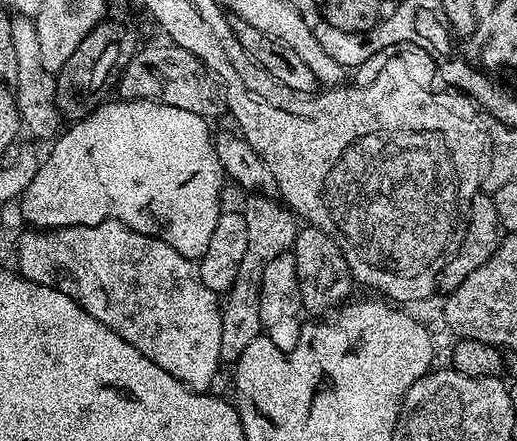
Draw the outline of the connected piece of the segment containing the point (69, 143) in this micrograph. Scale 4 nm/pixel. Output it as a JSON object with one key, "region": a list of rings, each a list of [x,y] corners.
{"region":[[[117,97],[114,100],[114,103],[102,103],[87,118],[74,122],[70,131],[62,130],[57,136],[49,160],[34,170],[32,181],[20,196],[22,217],[33,229],[86,227],[105,219],[117,219],[133,231],[171,245],[175,253],[200,261],[203,253],[207,253],[211,233],[215,233],[215,221],[223,210],[223,172],[214,132],[209,132],[210,120],[150,99]]]}

